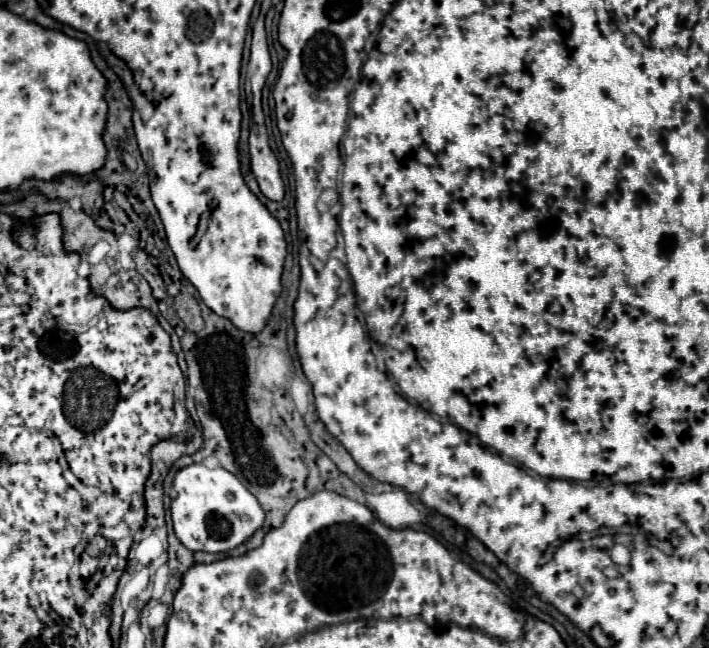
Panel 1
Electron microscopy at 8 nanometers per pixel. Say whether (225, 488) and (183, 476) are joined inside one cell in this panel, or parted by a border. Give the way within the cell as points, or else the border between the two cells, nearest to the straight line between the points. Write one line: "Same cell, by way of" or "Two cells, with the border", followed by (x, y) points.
Same cell, by way of (208, 487)

